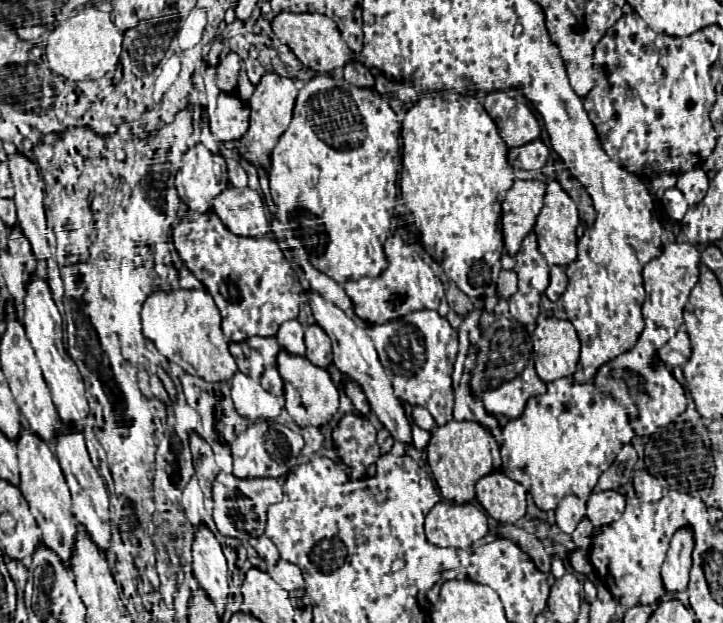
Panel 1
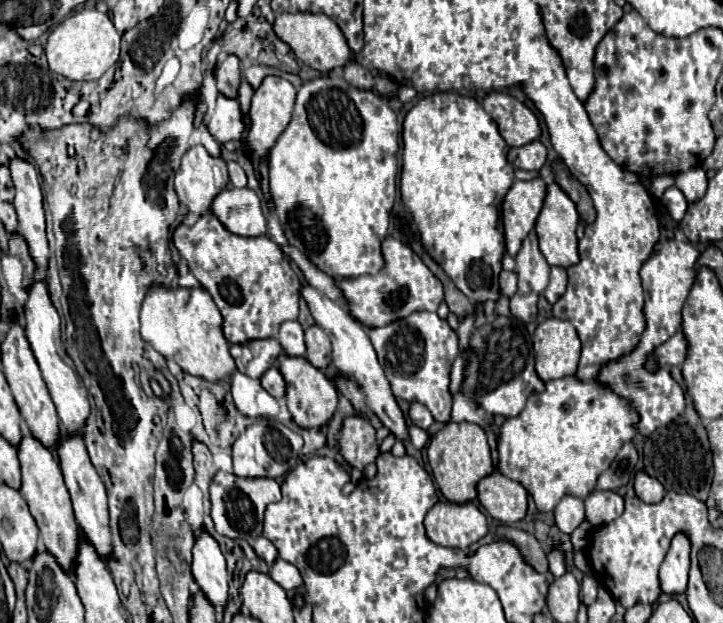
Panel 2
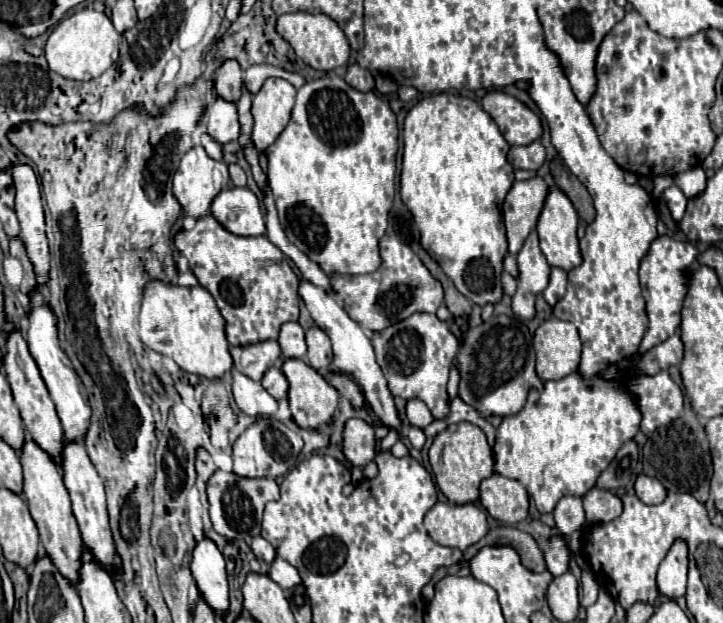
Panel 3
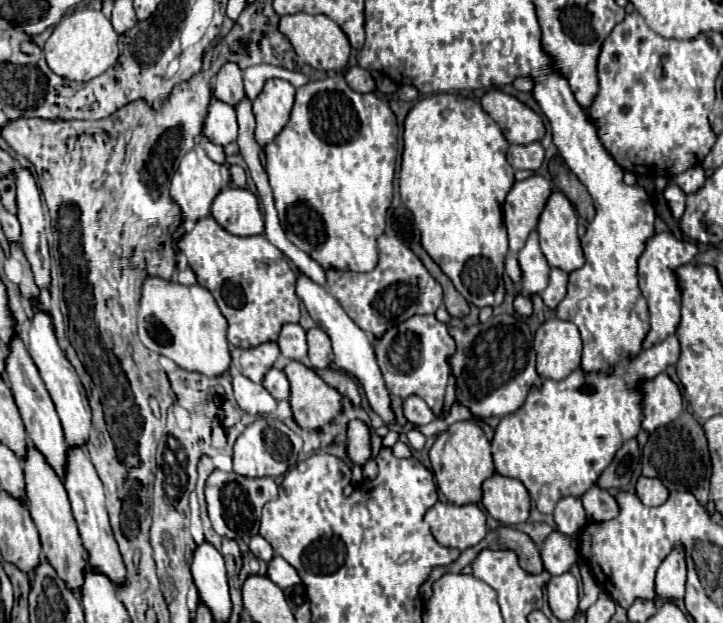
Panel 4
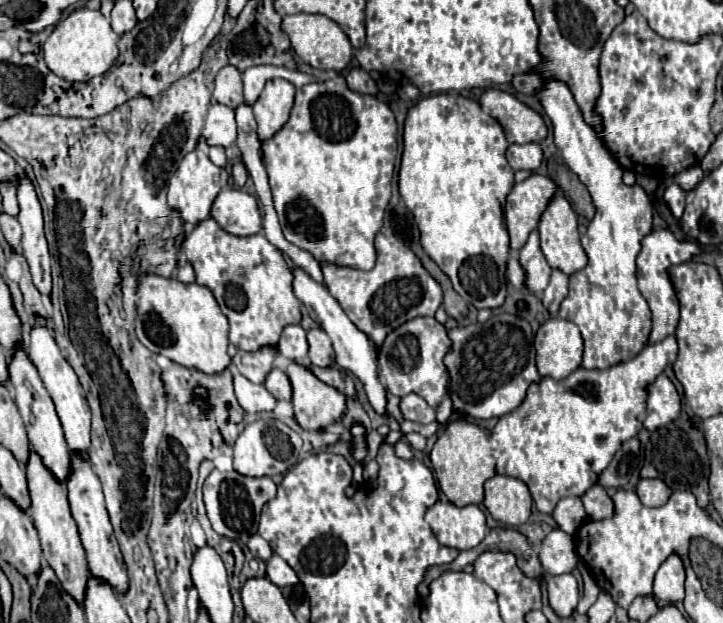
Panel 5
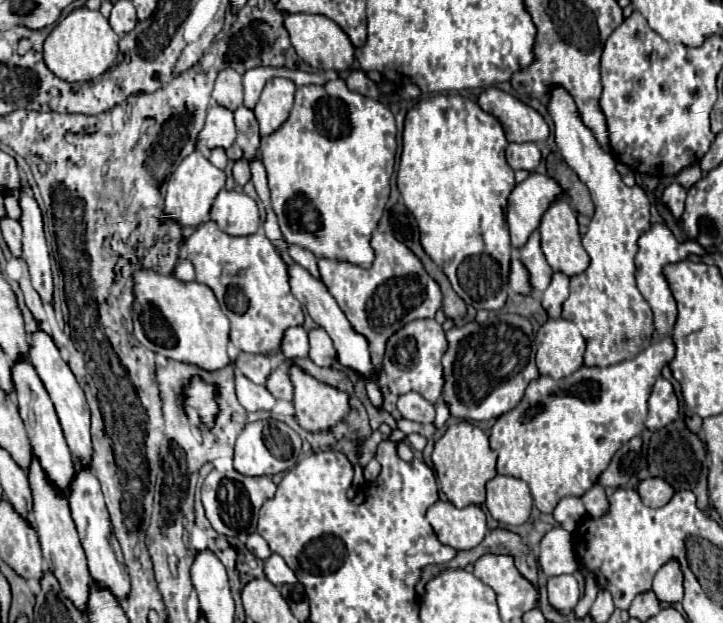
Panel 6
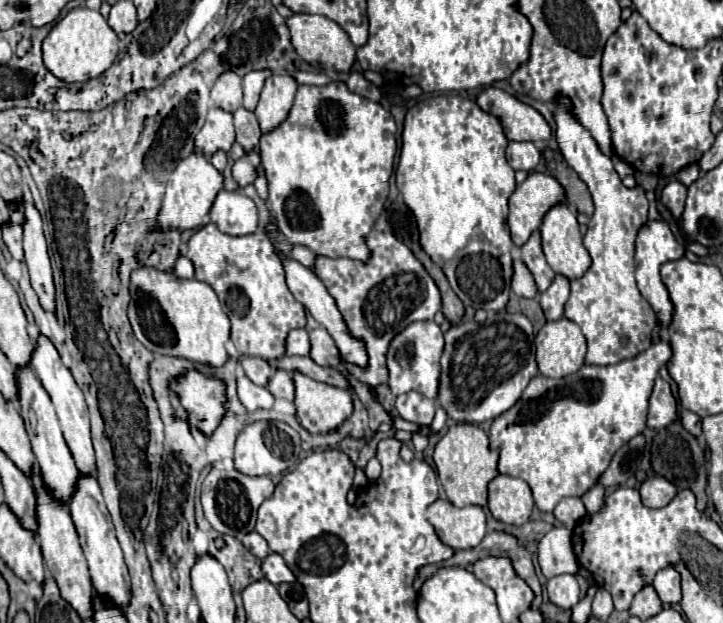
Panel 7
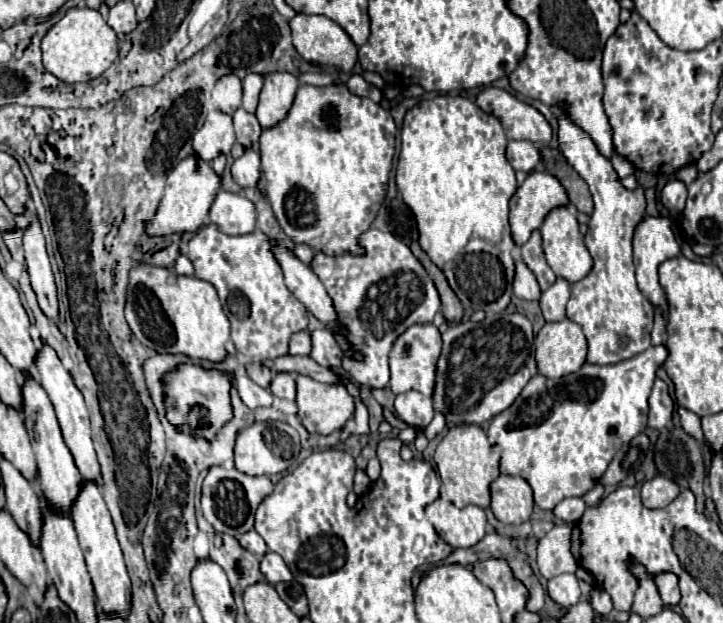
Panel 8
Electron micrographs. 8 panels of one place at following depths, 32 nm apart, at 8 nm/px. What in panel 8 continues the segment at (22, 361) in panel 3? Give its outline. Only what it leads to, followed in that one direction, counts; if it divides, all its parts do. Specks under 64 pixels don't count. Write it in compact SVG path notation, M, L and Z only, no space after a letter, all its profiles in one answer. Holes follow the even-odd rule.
M24 372L24 384L22 384L22 416L24 416L24 424L38 460L38 490L42 492L44 500L56 508L56 510L68 510L74 502L74 498L80 492L80 484L82 484L82 476L80 472L76 472L76 464L72 460L72 454L68 452L68 446L64 444L52 402L48 398L48 394L44 392L42 384L30 374Z

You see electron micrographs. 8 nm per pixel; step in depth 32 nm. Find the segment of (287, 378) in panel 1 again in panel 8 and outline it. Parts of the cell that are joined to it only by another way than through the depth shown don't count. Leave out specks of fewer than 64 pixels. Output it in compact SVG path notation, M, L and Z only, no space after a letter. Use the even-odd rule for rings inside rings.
M296 376L296 390L298 416L310 434L332 434L340 430L354 412L354 398L344 386Z

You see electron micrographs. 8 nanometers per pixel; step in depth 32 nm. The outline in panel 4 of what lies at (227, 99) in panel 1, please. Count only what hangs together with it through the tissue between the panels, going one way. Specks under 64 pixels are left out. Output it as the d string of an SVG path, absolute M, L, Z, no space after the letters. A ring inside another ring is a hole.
M214 100L210 104L210 112L204 124L204 134L220 146L226 146L238 138L238 122L236 108L224 104L222 100Z

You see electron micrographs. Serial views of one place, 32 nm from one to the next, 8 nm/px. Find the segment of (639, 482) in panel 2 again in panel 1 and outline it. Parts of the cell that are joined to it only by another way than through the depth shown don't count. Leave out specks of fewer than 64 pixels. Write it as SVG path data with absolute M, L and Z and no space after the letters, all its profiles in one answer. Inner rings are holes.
M636 470L634 472L632 486L634 486L634 492L636 492L640 502L656 502L662 494L660 482L654 476L650 476L646 470Z

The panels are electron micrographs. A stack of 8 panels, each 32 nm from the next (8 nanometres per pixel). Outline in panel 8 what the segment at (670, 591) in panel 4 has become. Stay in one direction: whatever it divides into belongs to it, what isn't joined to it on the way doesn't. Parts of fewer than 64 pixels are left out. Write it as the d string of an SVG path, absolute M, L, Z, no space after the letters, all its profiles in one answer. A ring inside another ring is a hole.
M660 572L654 576L654 584L660 592L660 598L666 606L674 606L680 602L680 588L678 588L678 576L674 572Z

